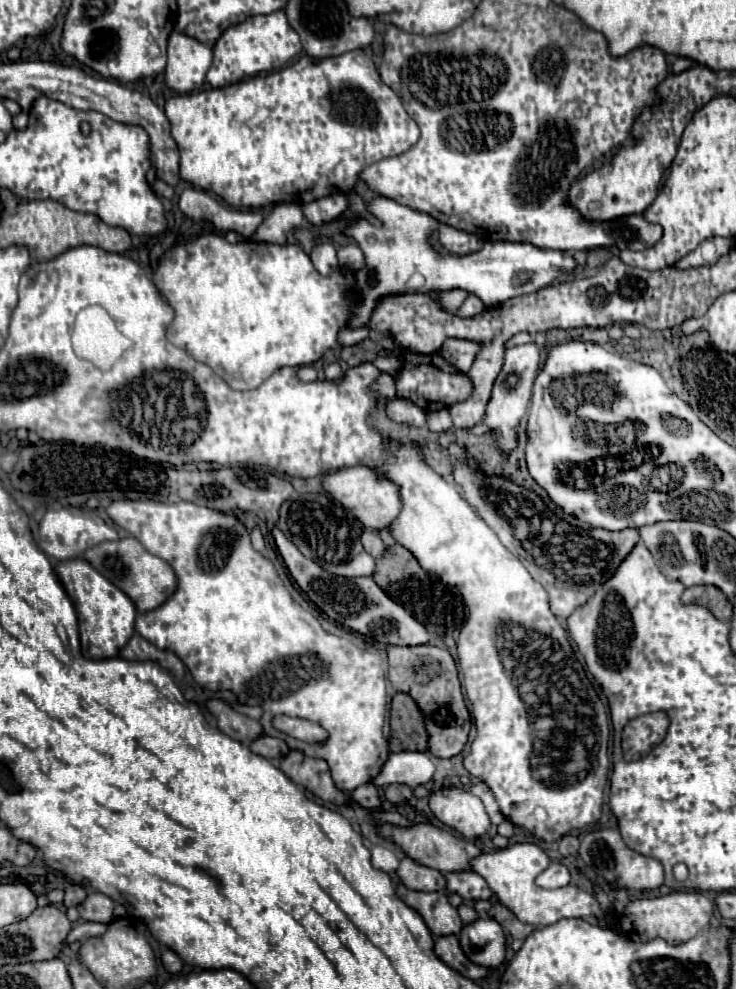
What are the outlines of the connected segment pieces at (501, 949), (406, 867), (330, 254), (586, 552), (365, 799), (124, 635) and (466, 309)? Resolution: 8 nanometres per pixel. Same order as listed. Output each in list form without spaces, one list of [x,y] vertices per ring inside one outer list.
[[[475,919],[459,931],[459,943],[467,959],[481,967],[499,967],[505,961],[505,933],[495,919]]]
[[[405,857],[397,869],[399,879],[405,887],[415,891],[445,891],[445,877],[437,869],[415,863],[411,857]]]
[[[323,243],[323,245],[313,247],[313,251],[311,251],[311,261],[313,261],[315,269],[317,269],[321,275],[331,275],[331,271],[339,269],[337,253],[335,253],[335,247],[333,247],[331,243]]]
[[[459,465],[455,467],[455,483],[461,495],[477,509],[481,519],[497,533],[501,543],[509,547],[529,569],[533,579],[545,587],[551,611],[561,619],[567,619],[579,605],[583,605],[601,583],[615,573],[619,563],[639,541],[637,529],[607,531],[573,527],[555,517],[535,493],[505,477],[489,477],[479,469]]]
[[[365,783],[363,787],[357,787],[351,793],[351,799],[355,803],[359,803],[361,807],[365,807],[365,809],[377,809],[377,807],[381,807],[381,797],[379,797],[377,787],[373,783]]]
[[[81,557],[63,561],[57,567],[57,577],[61,579],[69,597],[75,597],[75,611],[79,619],[79,637],[81,637],[83,657],[87,659],[115,657],[135,633],[137,609],[133,601]]]
[[[467,297],[457,315],[459,315],[459,317],[473,317],[473,315],[477,315],[477,313],[481,313],[481,311],[483,311],[483,303],[481,303],[477,297]]]

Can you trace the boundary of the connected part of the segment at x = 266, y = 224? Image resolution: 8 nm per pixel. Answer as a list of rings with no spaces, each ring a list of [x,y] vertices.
[[[279,203],[271,211],[271,215],[259,225],[257,233],[253,235],[255,241],[265,241],[265,243],[277,243],[285,245],[287,233],[301,225],[301,207],[297,203]]]

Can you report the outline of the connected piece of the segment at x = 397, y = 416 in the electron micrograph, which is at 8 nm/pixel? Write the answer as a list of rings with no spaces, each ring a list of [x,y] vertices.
[[[407,399],[389,401],[387,403],[387,415],[397,423],[407,423],[413,427],[425,425],[425,411]]]

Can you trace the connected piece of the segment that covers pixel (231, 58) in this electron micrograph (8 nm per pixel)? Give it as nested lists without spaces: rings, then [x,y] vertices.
[[[275,11],[269,15],[255,15],[239,25],[229,27],[213,47],[213,65],[207,73],[211,87],[225,87],[237,83],[245,77],[253,77],[261,71],[273,71],[283,67],[301,51],[301,41],[295,29],[287,23],[285,11]]]

